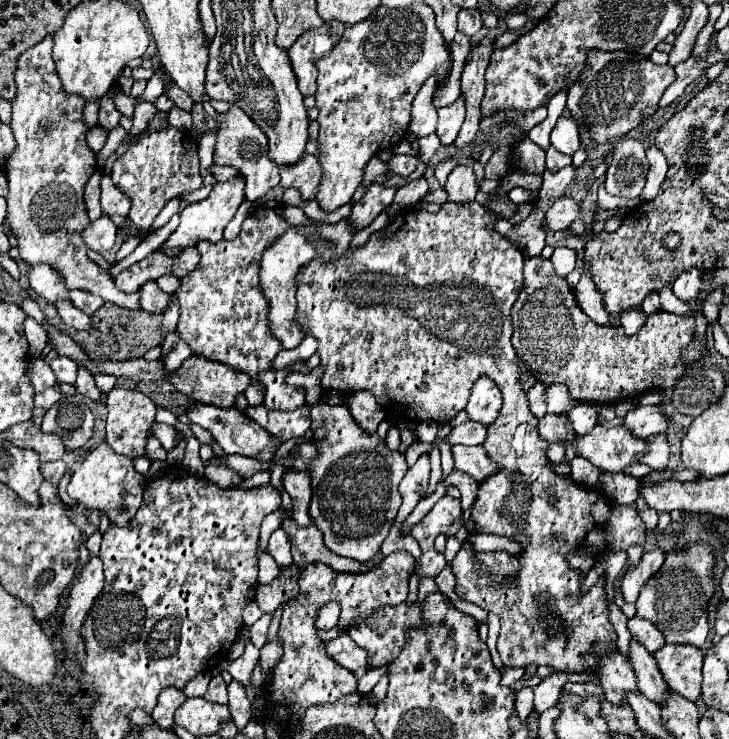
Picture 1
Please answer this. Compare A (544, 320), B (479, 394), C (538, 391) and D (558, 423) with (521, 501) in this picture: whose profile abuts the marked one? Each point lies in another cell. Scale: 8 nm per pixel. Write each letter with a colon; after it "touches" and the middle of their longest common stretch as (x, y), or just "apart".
A: touches (511, 310)
B: touches (498, 390)
C: touches (530, 408)
D: touches (539, 434)

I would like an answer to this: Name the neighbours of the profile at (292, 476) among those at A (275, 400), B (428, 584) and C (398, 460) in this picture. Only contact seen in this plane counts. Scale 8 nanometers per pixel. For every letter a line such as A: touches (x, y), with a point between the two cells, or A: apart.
A: apart
B: apart
C: touches (310, 497)

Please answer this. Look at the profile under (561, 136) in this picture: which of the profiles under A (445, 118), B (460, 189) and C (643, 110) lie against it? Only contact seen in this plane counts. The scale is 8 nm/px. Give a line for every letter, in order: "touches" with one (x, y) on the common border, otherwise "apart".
A: apart
B: apart
C: touches (575, 120)

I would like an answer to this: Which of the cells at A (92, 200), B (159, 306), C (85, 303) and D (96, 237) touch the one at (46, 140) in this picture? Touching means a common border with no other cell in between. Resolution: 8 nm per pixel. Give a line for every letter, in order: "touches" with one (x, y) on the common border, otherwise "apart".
A: touches (83, 196)
B: touches (139, 299)
C: touches (89, 292)
D: touches (82, 235)

